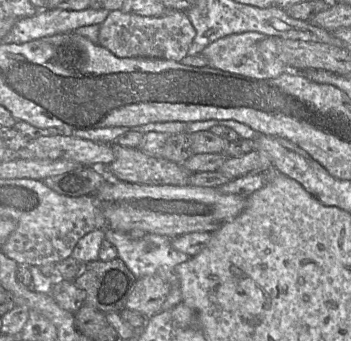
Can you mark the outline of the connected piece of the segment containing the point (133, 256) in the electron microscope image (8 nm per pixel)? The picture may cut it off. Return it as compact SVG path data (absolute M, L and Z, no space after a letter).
M105 229L105 239L110 241L117 249L118 257L125 263L136 279L147 275L158 275L170 285L169 295L162 305L163 310L169 310L182 302L180 280L175 272L175 267L190 259L190 256L175 250L172 246L172 238L164 235L149 234L140 239L132 240L128 233Z

